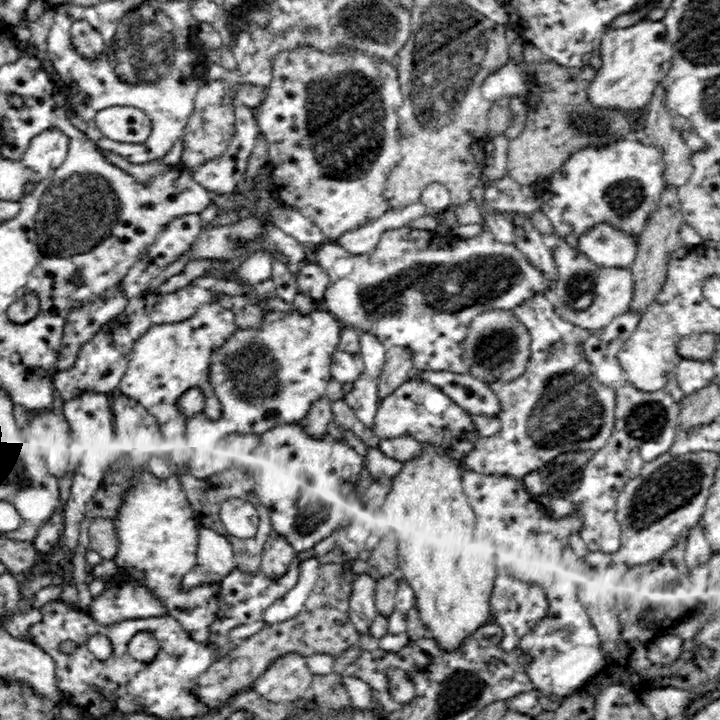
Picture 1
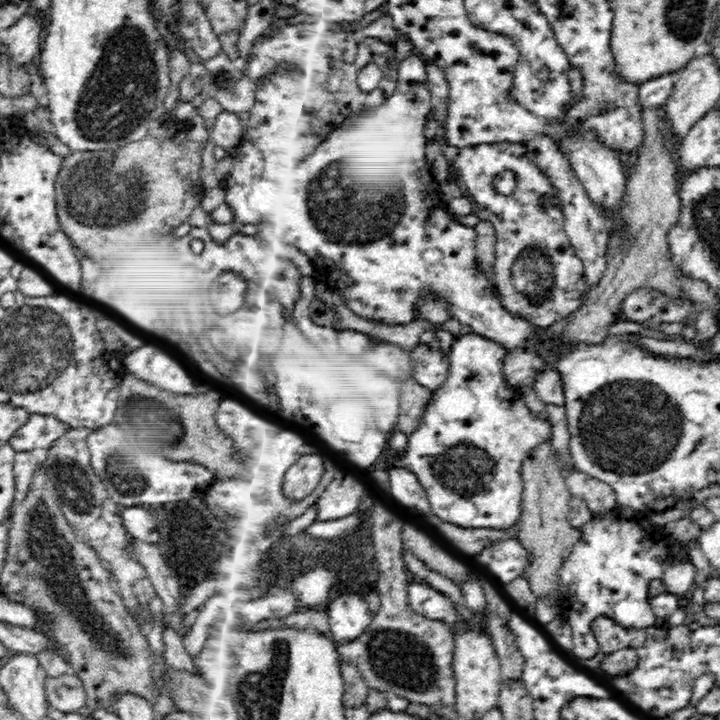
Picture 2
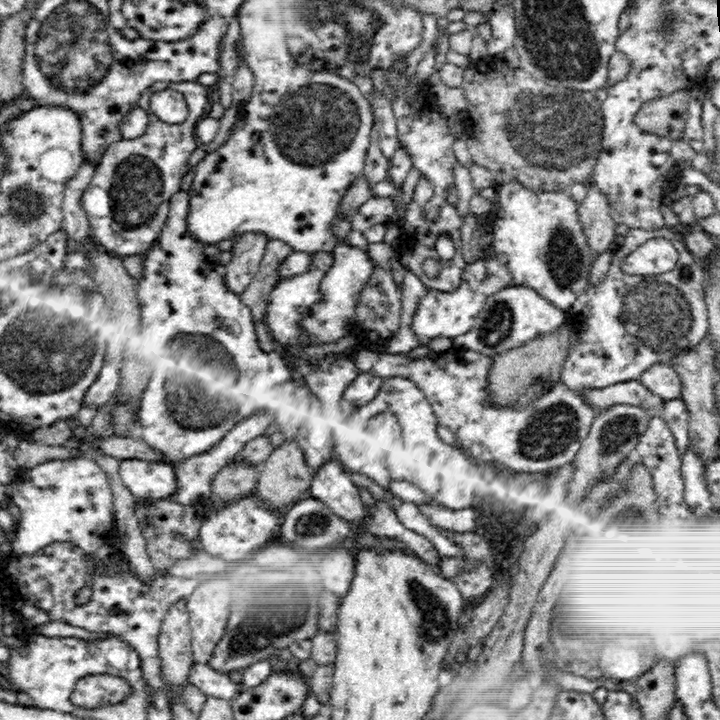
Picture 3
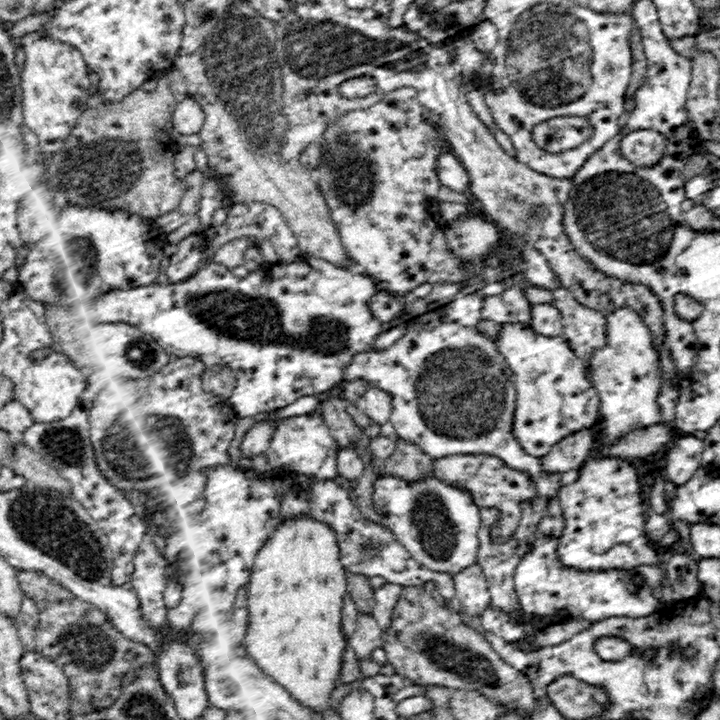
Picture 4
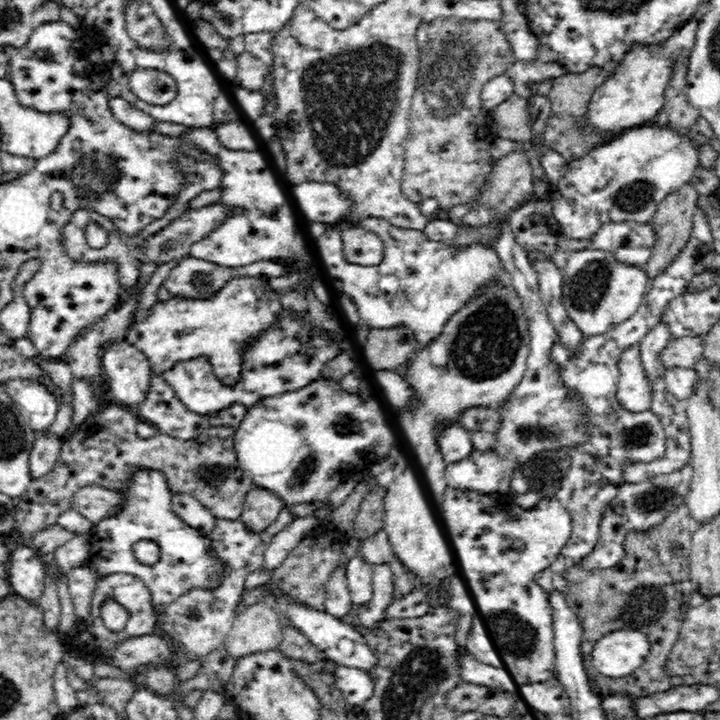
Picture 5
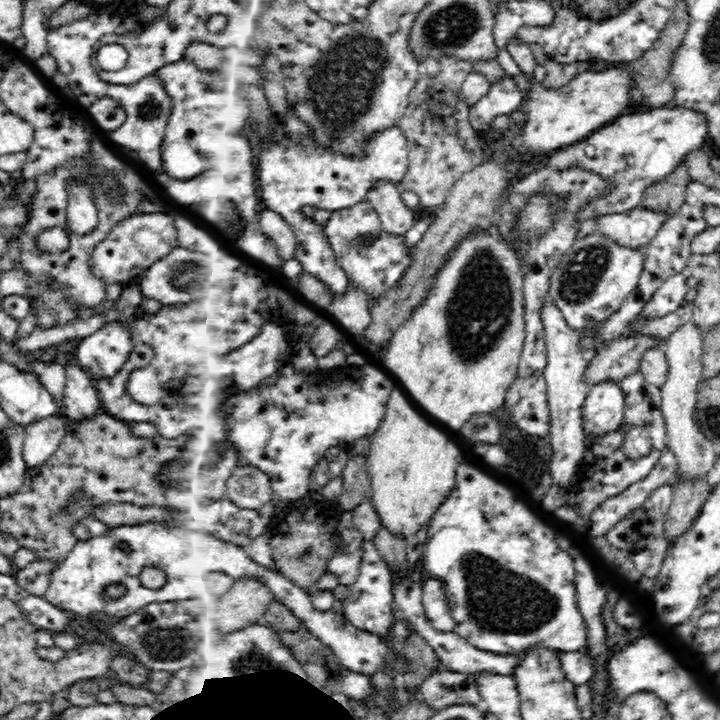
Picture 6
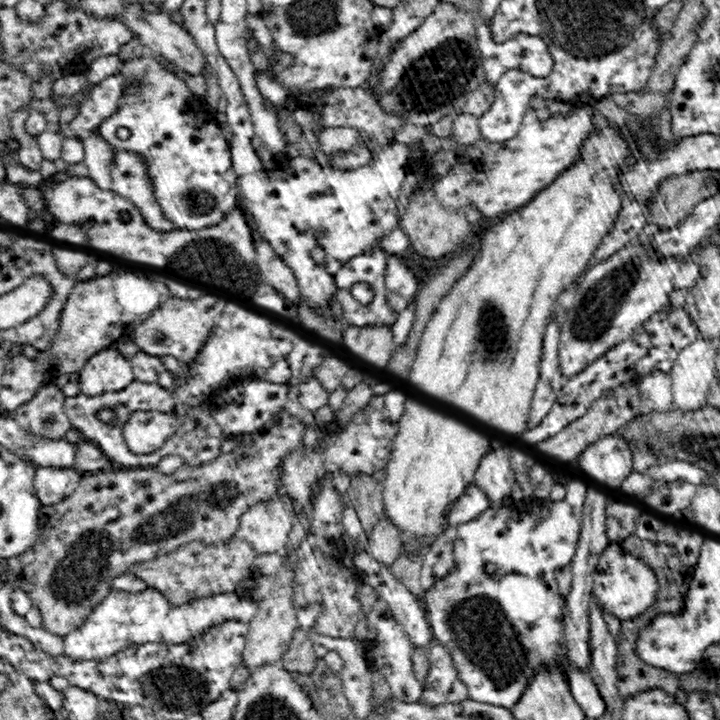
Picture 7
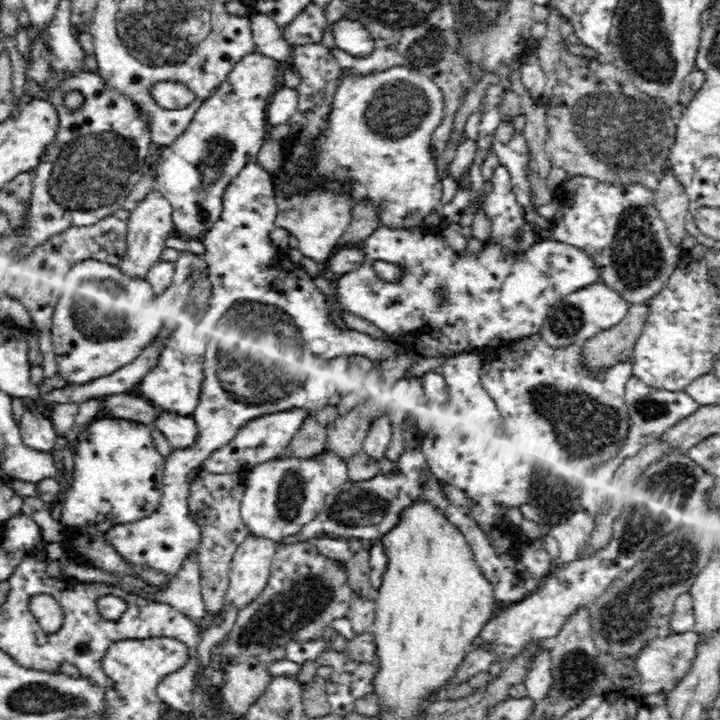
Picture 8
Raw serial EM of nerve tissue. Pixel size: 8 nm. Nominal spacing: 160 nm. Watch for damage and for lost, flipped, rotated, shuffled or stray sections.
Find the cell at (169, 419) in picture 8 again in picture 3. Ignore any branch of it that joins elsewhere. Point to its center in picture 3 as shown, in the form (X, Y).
(149, 481)

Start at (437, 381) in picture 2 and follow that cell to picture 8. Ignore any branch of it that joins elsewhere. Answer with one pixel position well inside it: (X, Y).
(318, 219)

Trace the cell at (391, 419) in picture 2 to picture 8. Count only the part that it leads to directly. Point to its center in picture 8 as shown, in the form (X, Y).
(489, 297)

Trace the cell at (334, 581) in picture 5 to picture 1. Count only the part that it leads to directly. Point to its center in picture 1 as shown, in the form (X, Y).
(363, 613)

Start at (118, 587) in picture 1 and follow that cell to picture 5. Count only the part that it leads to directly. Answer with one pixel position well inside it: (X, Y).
(82, 580)

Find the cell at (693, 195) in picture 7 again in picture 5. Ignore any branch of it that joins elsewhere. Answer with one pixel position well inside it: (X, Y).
(672, 224)

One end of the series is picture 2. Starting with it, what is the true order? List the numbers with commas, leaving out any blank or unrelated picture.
2, 3, 8, 4, 1, 5, 6, 7

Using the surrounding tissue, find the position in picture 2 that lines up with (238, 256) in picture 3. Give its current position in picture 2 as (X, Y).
(425, 338)

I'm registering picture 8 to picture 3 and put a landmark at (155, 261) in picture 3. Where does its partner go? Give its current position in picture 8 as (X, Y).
(223, 232)

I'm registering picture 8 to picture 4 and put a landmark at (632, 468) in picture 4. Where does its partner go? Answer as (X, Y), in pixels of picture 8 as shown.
(94, 432)

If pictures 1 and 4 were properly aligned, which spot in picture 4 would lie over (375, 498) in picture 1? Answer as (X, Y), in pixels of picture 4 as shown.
(346, 524)

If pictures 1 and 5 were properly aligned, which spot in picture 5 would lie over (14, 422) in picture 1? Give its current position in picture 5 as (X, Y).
(14, 375)

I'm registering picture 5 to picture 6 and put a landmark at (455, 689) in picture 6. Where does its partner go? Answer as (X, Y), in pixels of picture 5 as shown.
(469, 706)

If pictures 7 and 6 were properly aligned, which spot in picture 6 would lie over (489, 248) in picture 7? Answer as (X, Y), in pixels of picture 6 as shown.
(489, 204)

